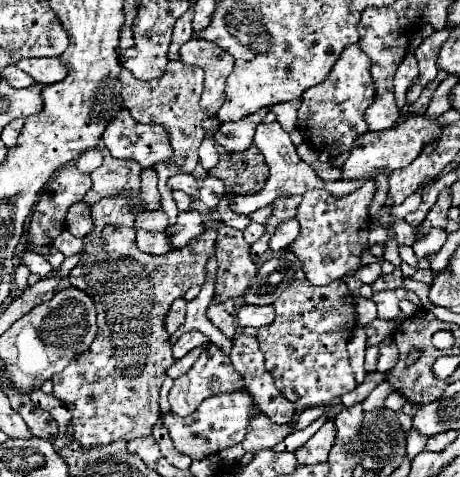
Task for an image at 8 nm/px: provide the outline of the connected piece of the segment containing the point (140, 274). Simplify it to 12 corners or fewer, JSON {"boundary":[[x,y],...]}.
{"boundary":[[108,227],[70,271],[98,335],[54,375],[82,447],[152,435],[164,319],[216,231],[156,257]]}

